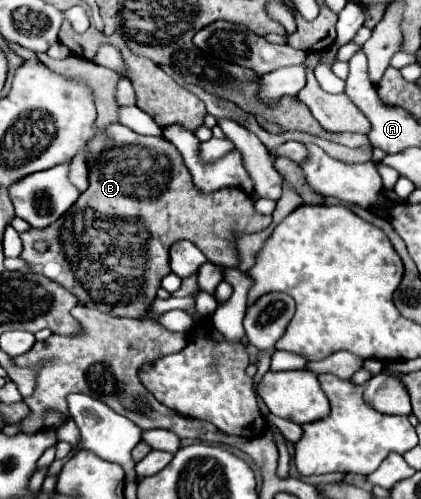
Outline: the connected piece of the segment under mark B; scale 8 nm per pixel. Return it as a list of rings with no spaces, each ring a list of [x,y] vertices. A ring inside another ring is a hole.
[[[112,124],[104,132],[98,130],[84,150],[88,150],[90,188],[82,192],[76,204],[60,218],[60,230],[52,228],[50,224],[42,230],[30,228],[20,236],[24,244],[20,256],[30,264],[30,270],[50,276],[50,280],[62,284],[66,290],[78,296],[84,306],[98,308],[114,316],[142,316],[156,298],[162,278],[172,272],[168,252],[174,242],[190,240],[202,252],[206,252],[210,262],[224,268],[236,268],[236,234],[260,232],[272,222],[272,216],[256,212],[252,198],[240,188],[222,188],[222,192],[210,192],[210,196],[196,192],[194,182],[186,172],[186,164],[182,164],[182,156],[178,156],[174,144],[162,136],[142,136],[122,124]],[[40,238],[50,242],[46,252],[34,250],[34,242]]]

